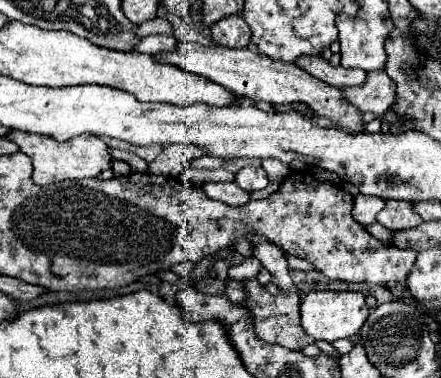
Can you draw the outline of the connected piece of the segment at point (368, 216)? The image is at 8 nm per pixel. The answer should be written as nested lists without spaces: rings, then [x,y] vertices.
[[[356,195],[354,197],[354,209],[352,209],[352,217],[364,225],[370,227],[372,223],[376,223],[376,215],[380,213],[380,209],[384,207],[384,201],[380,197],[366,197],[366,195]]]

